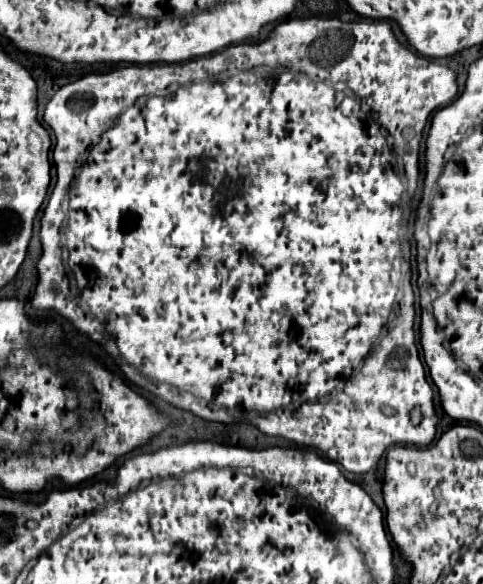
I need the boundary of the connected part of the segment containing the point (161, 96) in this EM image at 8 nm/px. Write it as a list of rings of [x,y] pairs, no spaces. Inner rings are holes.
[[[308,17],[308,19],[288,19],[280,25],[274,27],[274,31],[268,35],[268,39],[260,41],[260,43],[244,43],[244,45],[232,45],[232,47],[226,47],[224,51],[218,51],[210,57],[200,57],[200,59],[192,59],[192,61],[186,61],[181,63],[162,63],[162,65],[128,65],[128,67],[120,67],[112,69],[104,75],[86,75],[86,77],[80,77],[78,81],[74,83],[68,83],[64,87],[60,87],[54,97],[48,101],[46,105],[46,111],[44,111],[44,121],[46,125],[52,127],[54,135],[56,135],[56,145],[54,145],[54,163],[56,163],[57,170],[57,181],[50,199],[48,199],[48,205],[44,209],[44,215],[40,219],[40,241],[42,241],[42,255],[36,263],[36,271],[38,271],[38,285],[36,285],[36,291],[34,291],[34,297],[32,297],[32,307],[36,311],[54,311],[58,315],[62,315],[64,319],[70,321],[70,325],[86,335],[88,339],[96,341],[96,343],[102,343],[104,339],[104,325],[106,325],[106,331],[110,337],[114,337],[116,345],[118,345],[118,351],[122,355],[122,359],[126,363],[130,363],[132,367],[136,367],[138,371],[142,371],[142,375],[146,377],[140,377],[140,373],[136,373],[136,369],[132,369],[130,365],[126,365],[126,379],[129,383],[154,395],[158,395],[162,401],[166,401],[168,405],[174,405],[178,409],[184,409],[184,411],[192,411],[194,415],[206,419],[206,421],[218,421],[218,423],[234,423],[234,421],[244,421],[244,423],[250,423],[254,427],[258,427],[262,433],[266,435],[272,435],[272,437],[284,437],[288,441],[292,441],[294,445],[298,447],[308,447],[308,449],[316,449],[320,453],[324,453],[328,459],[340,463],[346,471],[350,473],[366,473],[370,471],[378,461],[380,457],[384,455],[384,451],[390,447],[390,445],[416,445],[416,447],[428,447],[434,437],[436,437],[436,427],[438,427],[438,415],[436,415],[436,409],[434,409],[434,393],[432,393],[432,387],[428,385],[426,381],[426,371],[420,363],[420,357],[418,357],[418,347],[416,347],[416,341],[414,341],[414,291],[412,291],[412,285],[408,279],[402,281],[402,273],[400,273],[400,267],[402,267],[402,249],[400,249],[400,239],[398,239],[398,233],[400,233],[400,223],[402,223],[402,205],[400,205],[400,197],[402,193],[406,191],[404,187],[404,181],[402,181],[402,173],[398,169],[398,163],[392,155],[392,145],[388,143],[388,139],[382,137],[382,127],[380,123],[376,121],[376,117],[368,115],[362,107],[360,107],[360,99],[356,99],[354,95],[334,87],[334,83],[340,83],[344,81],[356,95],[360,95],[362,99],[366,99],[366,103],[372,107],[372,111],[376,111],[378,115],[378,121],[394,135],[394,133],[402,133],[404,129],[412,129],[416,137],[422,137],[422,129],[428,121],[428,117],[432,115],[434,109],[442,107],[442,105],[448,105],[450,101],[454,101],[456,93],[458,93],[458,83],[456,83],[456,73],[446,67],[446,65],[440,65],[440,63],[434,63],[434,61],[426,61],[426,57],[420,57],[416,55],[414,51],[406,49],[394,35],[390,23],[386,21],[358,21],[358,23],[344,23],[340,19],[326,19],[326,17]],[[67,197],[70,197],[70,209],[68,209],[68,221],[66,221],[66,249],[68,249],[68,259],[66,259],[66,265],[70,267],[74,279],[76,279],[76,289],[78,289],[78,297],[84,305],[88,305],[90,313],[96,317],[96,319],[102,319],[104,325],[100,325],[100,321],[96,321],[94,317],[88,317],[88,309],[84,309],[84,305],[80,305],[80,301],[76,301],[70,293],[70,285],[68,281],[64,281],[64,265],[62,260],[63,244],[60,243],[62,223],[64,221],[64,212],[62,211],[62,202]],[[390,327],[390,337],[380,337],[382,331]]]

